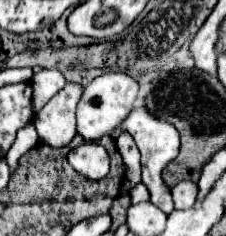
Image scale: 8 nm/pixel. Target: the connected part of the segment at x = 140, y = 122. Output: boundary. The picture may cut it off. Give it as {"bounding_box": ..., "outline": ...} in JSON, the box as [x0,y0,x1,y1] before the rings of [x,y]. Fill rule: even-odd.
{"bounding_box":[111,104,180,215],"outline":[[[144,104],[134,108],[130,112],[130,116],[126,118],[126,122],[120,128],[116,128],[111,136],[114,139],[117,138],[122,130],[128,130],[132,134],[132,138],[136,140],[138,148],[140,148],[140,154],[142,154],[142,182],[150,192],[150,201],[169,215],[174,210],[174,203],[170,188],[162,180],[162,171],[179,153],[180,136],[178,131],[168,121],[152,114],[148,110],[148,106],[144,106]]]}

